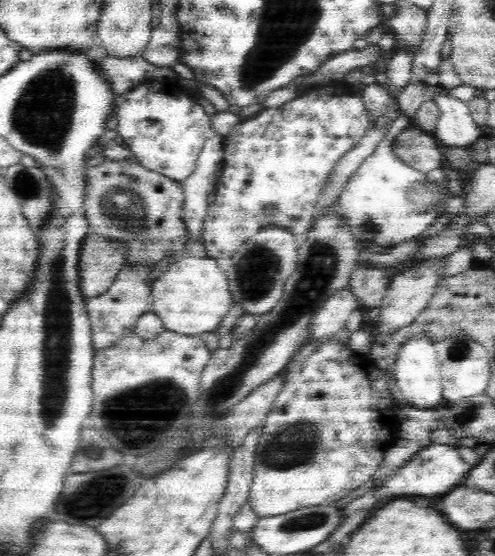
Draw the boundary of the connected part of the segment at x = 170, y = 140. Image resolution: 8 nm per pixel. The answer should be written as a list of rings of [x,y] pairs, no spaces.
[[[139,84],[124,94],[116,95],[115,100],[118,119],[115,134],[123,137],[134,159],[143,167],[175,181],[186,180],[193,173],[205,142],[216,134],[211,117],[198,104],[198,98],[153,93],[147,85]]]

